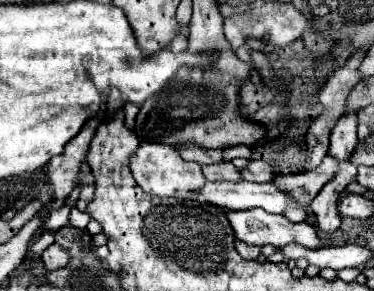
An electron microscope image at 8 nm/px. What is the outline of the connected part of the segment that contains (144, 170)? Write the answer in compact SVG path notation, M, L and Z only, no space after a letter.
M143 142L133 158L131 158L131 170L137 180L137 184L151 196L169 196L169 198L197 198L199 190L205 186L205 174L201 170L201 164L197 162L185 162L181 160L179 152L169 144L149 144Z

